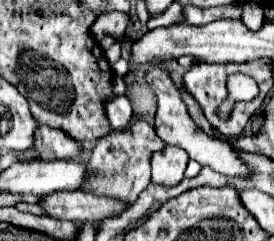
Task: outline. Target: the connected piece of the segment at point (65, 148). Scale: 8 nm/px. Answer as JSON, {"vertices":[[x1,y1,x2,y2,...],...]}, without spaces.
{"vertices":[[40,125,36,129,34,149,40,153,42,161,54,161,54,159,74,159,80,155,78,143,70,139,70,135,64,135,64,131,54,131,46,125]]}

